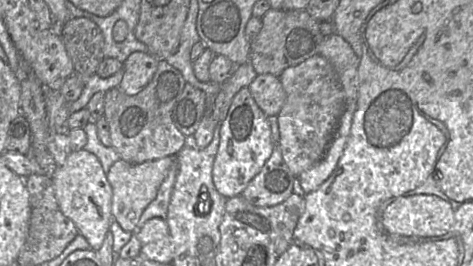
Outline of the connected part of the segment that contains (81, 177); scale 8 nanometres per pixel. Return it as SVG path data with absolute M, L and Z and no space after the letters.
M85 149L71 151L64 163L52 173L51 180L61 212L75 224L91 249L99 250L111 223L115 221L112 215L112 187L99 159Z

